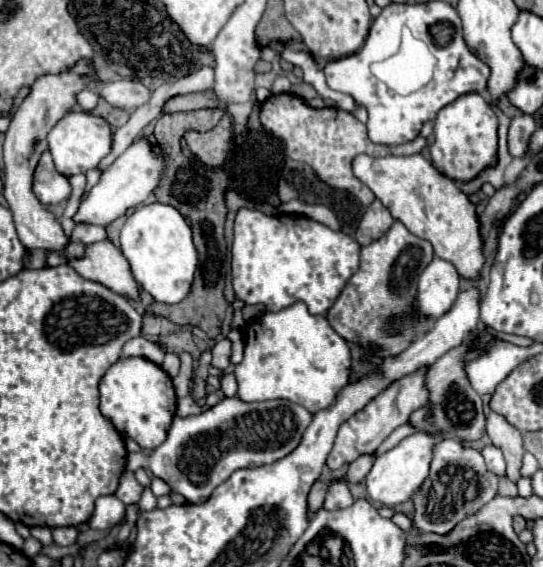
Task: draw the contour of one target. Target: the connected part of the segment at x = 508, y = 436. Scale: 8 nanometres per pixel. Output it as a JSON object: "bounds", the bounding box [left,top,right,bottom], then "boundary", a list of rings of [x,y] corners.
{"bounds":[486,412,526,482],"boundary":[[[490,412],[488,420],[486,420],[486,434],[490,436],[492,444],[504,452],[506,476],[512,482],[518,482],[520,468],[522,468],[522,456],[526,452],[526,450],[522,450],[522,432],[518,432],[514,426],[510,426],[500,414]]]}

